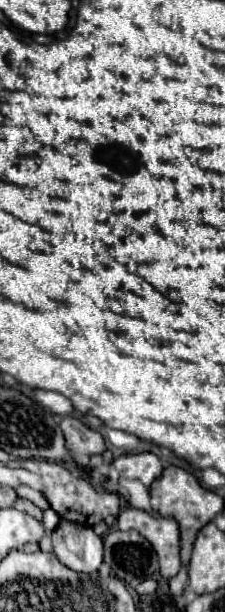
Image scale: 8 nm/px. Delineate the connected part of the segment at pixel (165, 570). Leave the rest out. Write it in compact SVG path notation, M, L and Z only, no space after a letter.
M123 509L117 517L117 525L121 531L135 529L139 531L155 549L159 557L159 569L163 579L171 579L181 569L179 559L179 525L171 517L153 517L141 509Z

